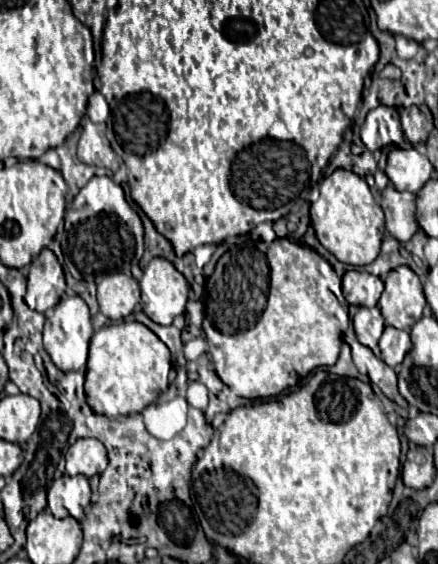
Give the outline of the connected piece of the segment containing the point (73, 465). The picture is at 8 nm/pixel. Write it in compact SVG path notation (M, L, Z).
M81 438L69 448L65 460L69 476L83 474L91 478L107 468L107 450L97 438Z

